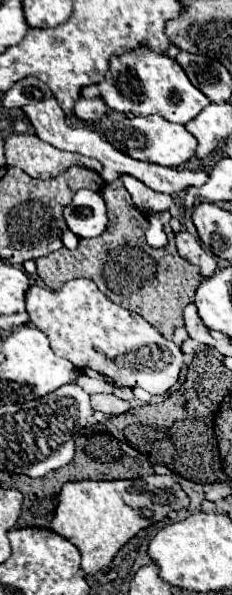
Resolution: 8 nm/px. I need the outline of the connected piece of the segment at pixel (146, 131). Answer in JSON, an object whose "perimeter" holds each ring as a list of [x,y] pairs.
{"perimeter":[[[148,115],[148,117],[126,117],[124,121],[114,123],[106,131],[106,139],[110,145],[114,145],[118,151],[124,155],[146,161],[146,163],[156,163],[164,167],[180,167],[184,165],[190,157],[194,157],[194,137],[186,131],[184,125],[170,123],[162,119],[160,115]]]}

